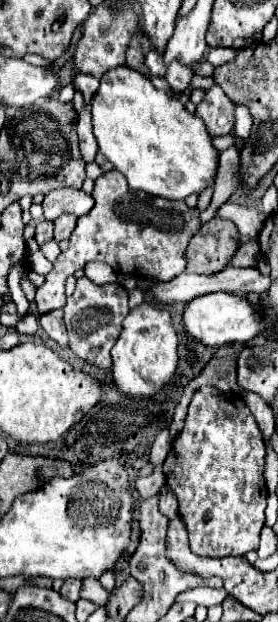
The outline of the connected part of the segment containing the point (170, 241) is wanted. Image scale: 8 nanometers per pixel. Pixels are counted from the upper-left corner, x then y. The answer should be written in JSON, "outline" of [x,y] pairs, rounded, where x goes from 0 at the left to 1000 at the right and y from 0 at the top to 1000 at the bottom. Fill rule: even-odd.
{"outline":[[[417,273],[374,277],[360,286],[345,286],[331,318],[338,331],[317,344],[281,350],[252,379],[252,399],[209,412],[187,437],[129,466],[137,505],[230,495],[237,447],[259,444],[281,431],[302,431],[302,424],[324,418],[381,421],[424,441],[475,441],[489,447],[532,447],[554,453],[597,453],[662,437],[669,395],[727,363],[705,334],[683,338],[669,325],[619,325],[525,315],[525,309],[475,309],[453,286]]]}

